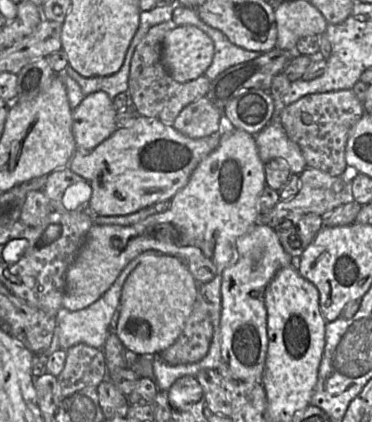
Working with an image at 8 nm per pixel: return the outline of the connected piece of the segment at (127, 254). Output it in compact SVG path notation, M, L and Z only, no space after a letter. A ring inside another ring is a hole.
M233 129L231 131L222 133L218 147L199 163L199 165L193 171L188 183L173 196L171 199L171 206L167 211L163 213L155 213L141 222L130 226L93 224L85 237L83 245L66 272L62 307L70 311L77 311L90 306L110 288L122 269L132 259L147 250L156 250L161 254L177 257L183 261L188 261L189 259L208 258L214 263L218 271L222 271L226 267L235 264L238 260L236 241L239 237L247 234L258 223L258 201L265 186L264 164L259 158L254 136L238 129Z

